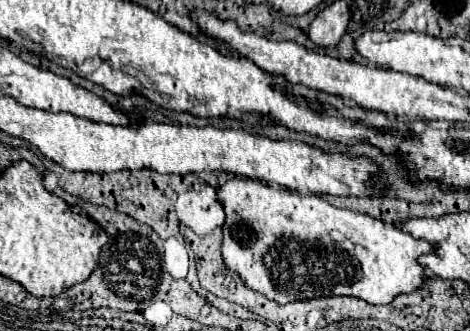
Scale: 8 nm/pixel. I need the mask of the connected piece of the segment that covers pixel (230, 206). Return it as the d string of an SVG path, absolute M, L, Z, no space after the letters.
M232 175L220 189L218 197L224 203L224 243L222 257L228 269L238 273L244 283L280 305L296 299L350 295L372 305L386 305L400 293L410 293L424 283L424 269L416 261L430 251L426 241L416 241L394 225L386 225L370 215L332 207L318 195L298 195L280 187L262 185L256 179L240 179Z

